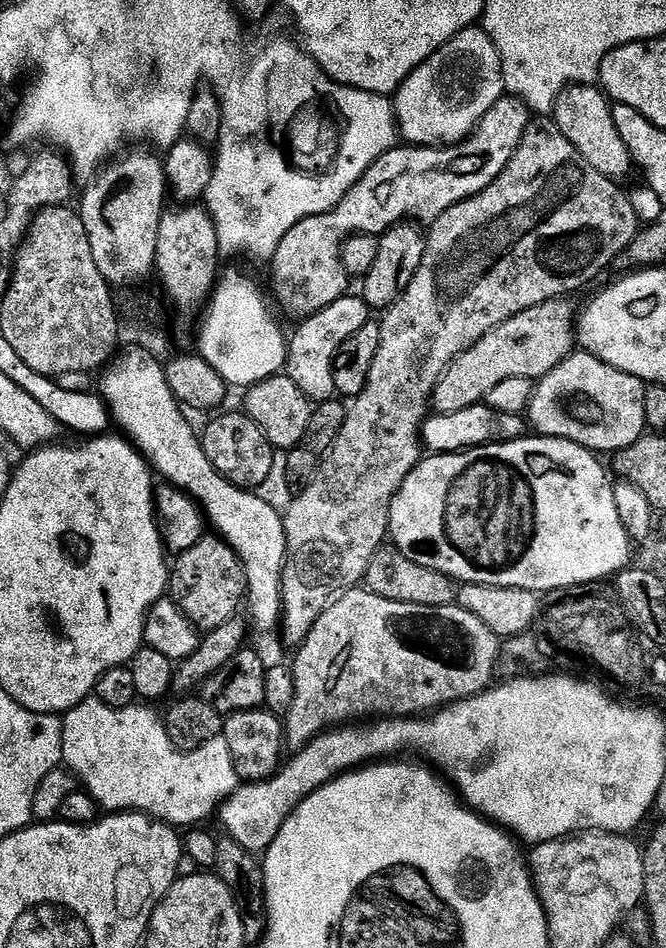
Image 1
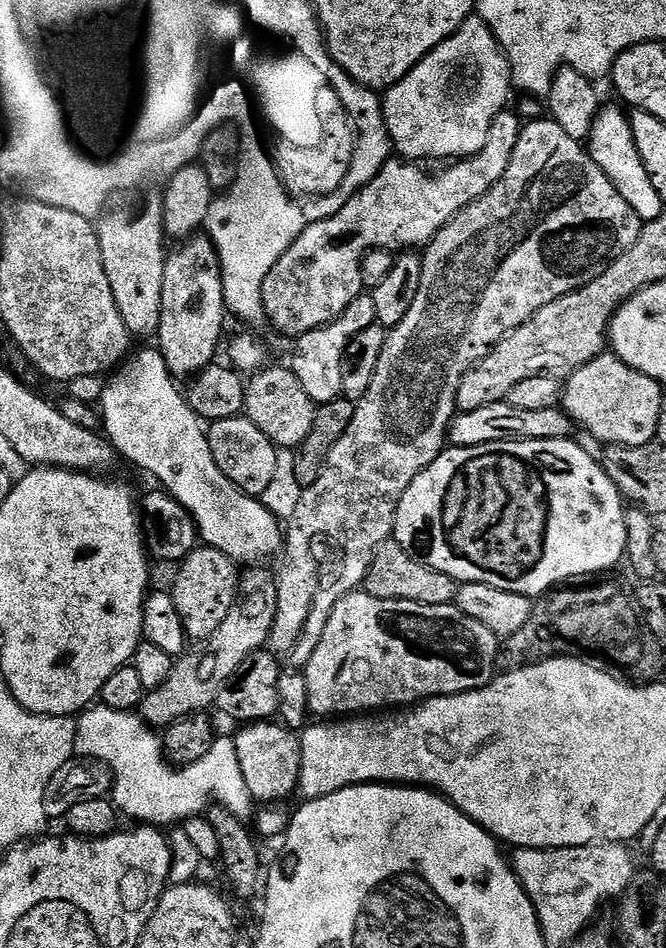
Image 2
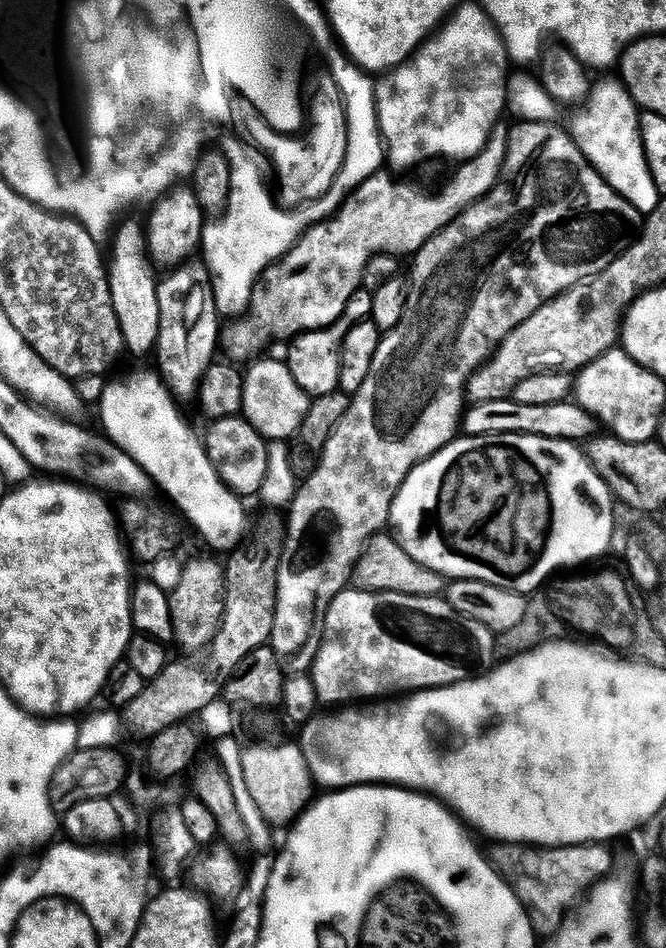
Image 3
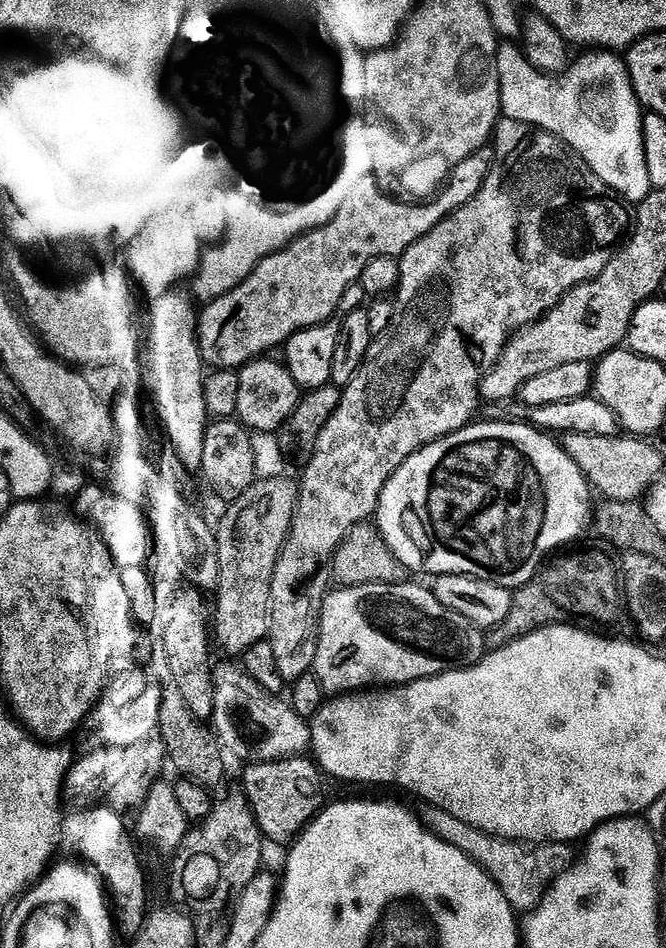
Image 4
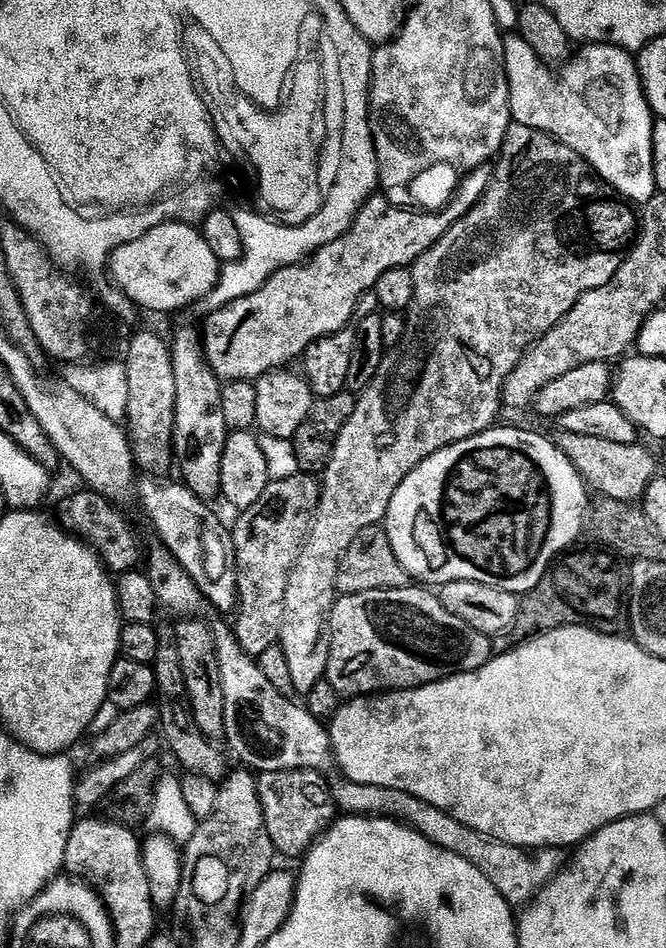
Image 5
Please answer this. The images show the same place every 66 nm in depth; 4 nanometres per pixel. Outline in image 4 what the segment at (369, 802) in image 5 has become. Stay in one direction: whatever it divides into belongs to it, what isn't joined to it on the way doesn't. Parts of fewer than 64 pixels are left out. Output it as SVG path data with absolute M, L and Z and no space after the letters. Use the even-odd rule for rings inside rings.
M499 838L485 839L485 844L480 844L474 851L474 859L481 865L485 872L492 877L492 880L500 888L500 892L512 905L517 913L527 914L537 908L545 892L551 888L552 883L561 873L568 871L573 863L571 847L568 844L557 844L555 842L545 843L543 846L527 846L522 842L511 842Z

